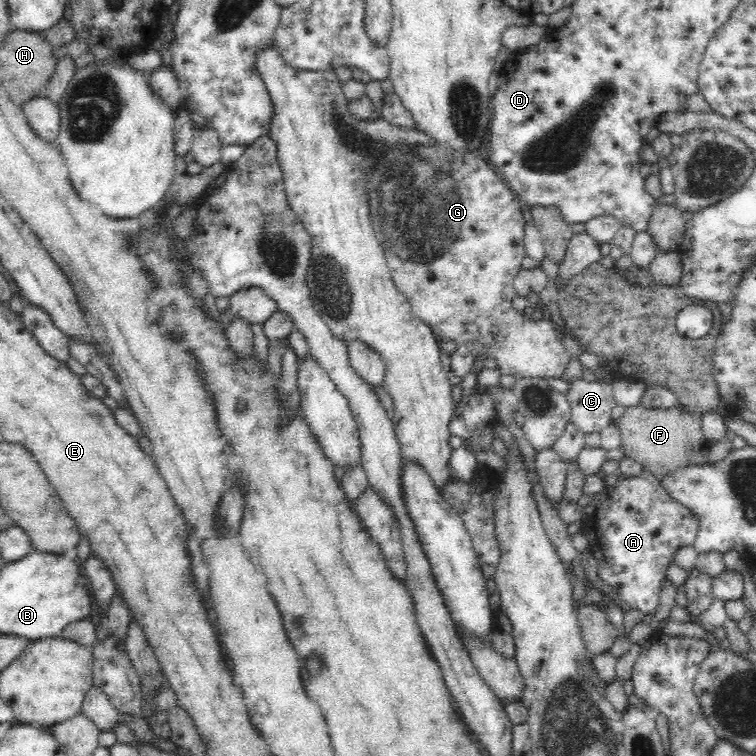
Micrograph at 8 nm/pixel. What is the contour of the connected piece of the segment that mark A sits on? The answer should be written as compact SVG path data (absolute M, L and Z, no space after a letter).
M648 470L635 477L622 475L619 479L610 480L597 497L583 507L581 524L580 532L586 536L589 542L588 551L597 561L600 580L610 586L622 602L640 610L644 615L654 613L658 608L666 572L675 561L676 552L682 549L682 546L693 544L699 525L691 510L672 500L662 488L661 481Z

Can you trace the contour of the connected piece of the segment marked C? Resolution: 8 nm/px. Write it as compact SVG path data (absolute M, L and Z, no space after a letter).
M571 379L567 381L568 399L571 408L571 422L585 435L604 430L610 423L612 409L617 403L613 397L613 380L586 381Z

